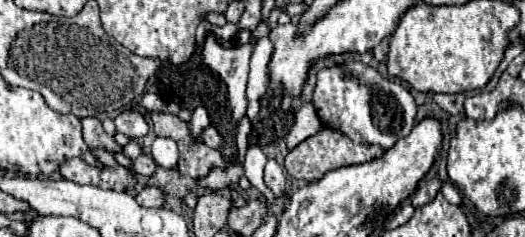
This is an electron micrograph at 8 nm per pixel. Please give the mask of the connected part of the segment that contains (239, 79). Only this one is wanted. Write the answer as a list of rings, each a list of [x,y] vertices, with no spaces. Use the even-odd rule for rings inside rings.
[[[208,36],[202,50],[202,60],[210,66],[226,84],[228,84],[228,100],[232,108],[232,118],[236,124],[246,116],[246,82],[248,82],[248,60],[254,48],[254,40],[250,44],[222,48],[214,36]]]

